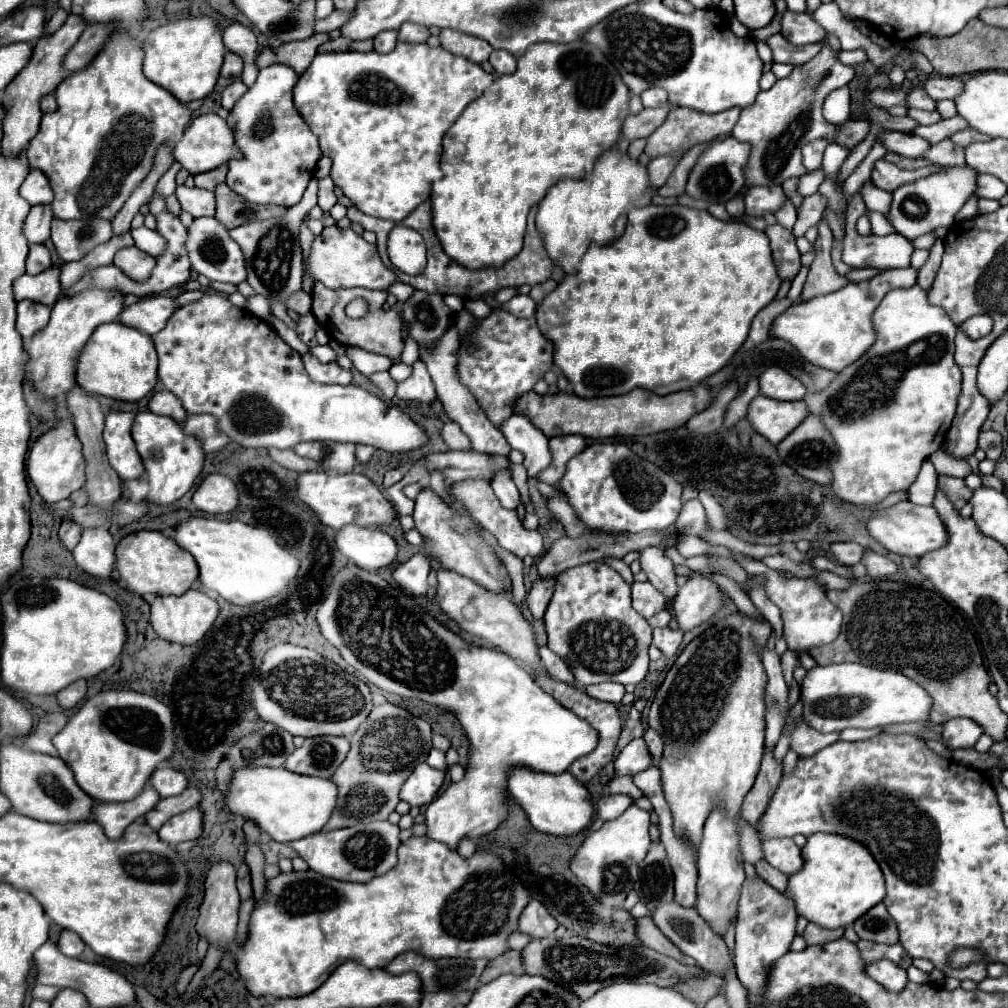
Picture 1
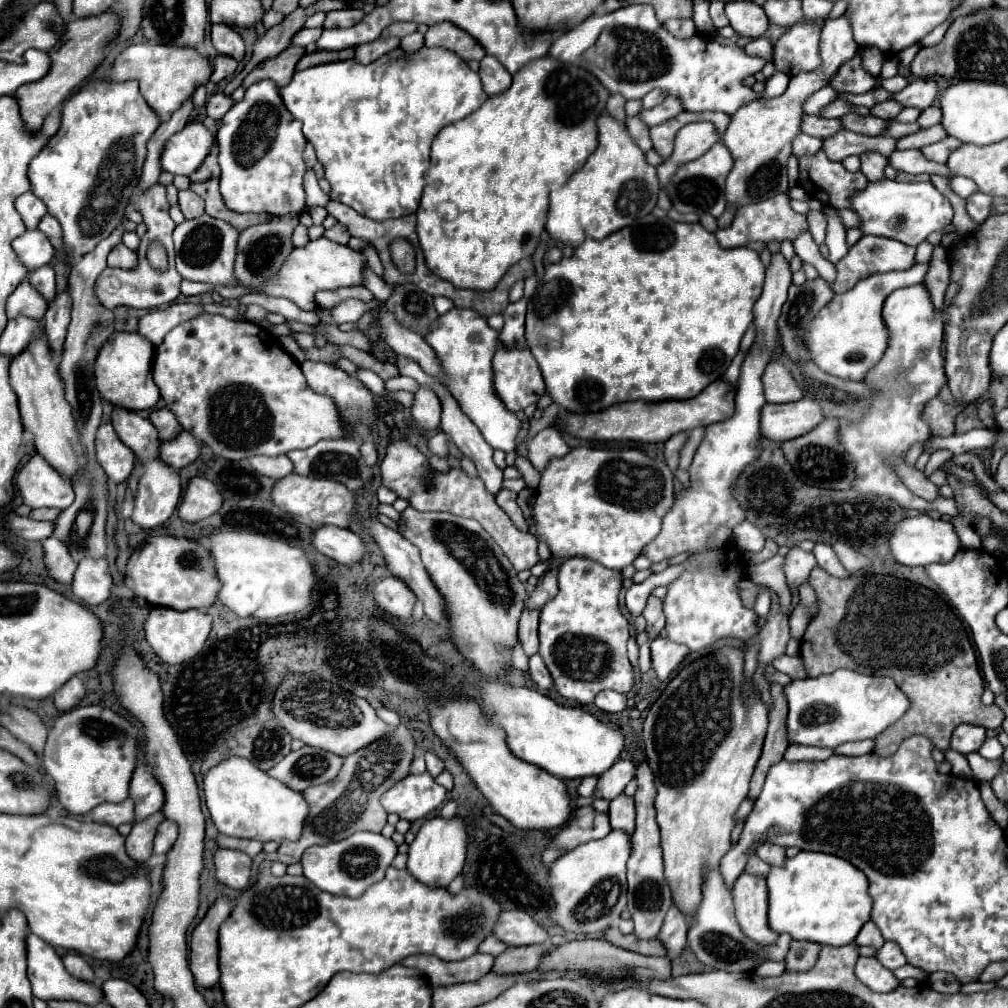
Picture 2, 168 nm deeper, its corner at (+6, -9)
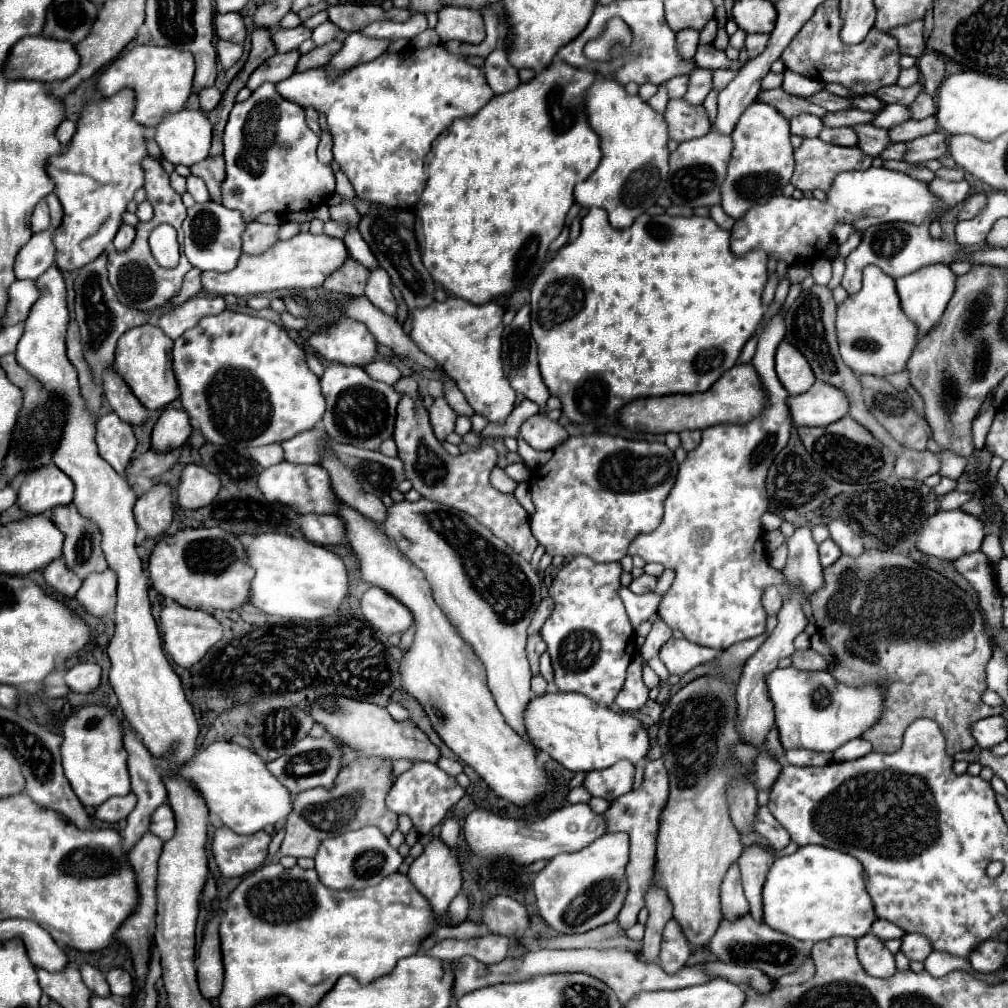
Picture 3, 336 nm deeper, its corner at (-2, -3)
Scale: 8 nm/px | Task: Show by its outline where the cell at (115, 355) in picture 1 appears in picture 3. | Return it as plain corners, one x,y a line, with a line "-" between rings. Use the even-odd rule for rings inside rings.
157,325
135,327
127,331
117,343
113,367
131,387
133,395
151,411
163,409
179,397
179,387
171,371
171,343
173,341

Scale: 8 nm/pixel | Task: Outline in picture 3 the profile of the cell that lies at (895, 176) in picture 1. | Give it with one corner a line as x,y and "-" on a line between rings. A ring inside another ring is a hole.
863,123
863,125
855,127
853,131
857,131
857,135
859,135
857,147
859,147
863,153
871,155
871,157
877,157
877,155
891,143
887,131
879,129
879,127
871,125
871,123

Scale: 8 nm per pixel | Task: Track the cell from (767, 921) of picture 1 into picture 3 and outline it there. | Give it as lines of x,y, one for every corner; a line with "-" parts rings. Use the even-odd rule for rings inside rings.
747,847
737,865
741,871
741,881
743,881
743,889
745,889
745,897
751,905
751,915
755,919
761,921
763,917
763,907
761,907
761,889
765,883
765,875
769,871
769,867
773,865
775,857
769,855
763,847

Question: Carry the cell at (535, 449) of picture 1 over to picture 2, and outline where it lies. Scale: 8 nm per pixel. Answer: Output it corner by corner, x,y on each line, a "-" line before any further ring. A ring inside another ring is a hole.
451,309
441,315
431,327
425,341
435,349
441,359
445,371
445,383
451,395
457,399
463,413
479,427
481,435
493,449
501,449
505,453
517,451
517,435
521,431
521,421
515,413
507,411
501,399
493,391
493,369
491,359
495,353
497,331
487,325
487,321
471,309

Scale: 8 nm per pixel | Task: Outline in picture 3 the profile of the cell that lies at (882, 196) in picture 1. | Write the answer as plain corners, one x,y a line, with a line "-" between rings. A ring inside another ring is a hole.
803,139
799,149
795,149
795,173
791,177
791,185
799,191
813,191
813,189
827,191
837,173
869,169
871,161
873,159
869,155
863,155
859,147
839,147
839,145
829,145
821,139

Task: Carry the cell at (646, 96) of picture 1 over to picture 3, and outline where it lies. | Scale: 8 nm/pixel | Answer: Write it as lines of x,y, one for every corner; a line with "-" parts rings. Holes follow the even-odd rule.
689,75
673,77
673,79
667,81
667,91
669,91
669,97
671,97
671,99
683,97
683,95
687,93
687,79
689,79

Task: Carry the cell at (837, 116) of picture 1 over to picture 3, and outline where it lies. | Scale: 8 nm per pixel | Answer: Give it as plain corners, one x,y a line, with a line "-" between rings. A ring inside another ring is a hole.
785,69
783,71
783,89
795,97
809,97
809,95
819,93
823,89
823,83
815,81
815,79
807,79
803,75
795,75
791,69

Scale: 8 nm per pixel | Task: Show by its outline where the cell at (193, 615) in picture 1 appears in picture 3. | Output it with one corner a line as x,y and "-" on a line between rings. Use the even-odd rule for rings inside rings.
169,601
161,611
161,627
163,627
163,647
173,657
173,661
181,667
191,667
203,659
203,655
223,637
219,621
205,611
195,611
181,607
175,601

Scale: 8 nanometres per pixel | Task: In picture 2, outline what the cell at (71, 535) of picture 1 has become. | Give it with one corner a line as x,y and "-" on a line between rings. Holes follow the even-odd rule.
47,537
43,549
45,549
45,563
49,567
51,577
59,583
71,583
75,561
69,557
71,553
67,553
67,547
63,547
63,543
57,541
55,537

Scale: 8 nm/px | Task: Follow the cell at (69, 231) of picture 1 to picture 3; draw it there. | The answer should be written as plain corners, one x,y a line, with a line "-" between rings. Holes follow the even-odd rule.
49,193
45,199
47,199
49,211
51,211
51,229
57,229
57,227
61,225
61,219
63,219
63,207
61,207
61,201
57,199
55,193

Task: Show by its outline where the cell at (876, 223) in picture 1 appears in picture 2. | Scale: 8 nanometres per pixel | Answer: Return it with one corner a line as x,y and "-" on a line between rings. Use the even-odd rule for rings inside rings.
839,209
839,217
841,217
841,221
843,221
843,225
845,227
859,227
859,215
855,213
855,211
851,211
851,209

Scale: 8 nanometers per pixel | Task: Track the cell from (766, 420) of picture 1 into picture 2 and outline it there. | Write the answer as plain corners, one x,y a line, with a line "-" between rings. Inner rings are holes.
809,397
785,405
765,405
761,409
761,435
769,441
783,443
807,433
821,419
819,403

